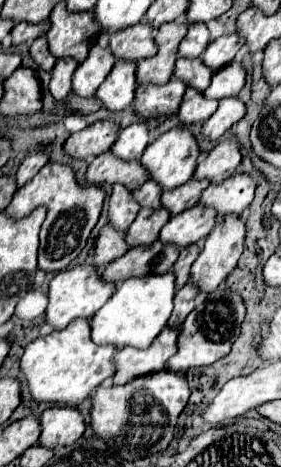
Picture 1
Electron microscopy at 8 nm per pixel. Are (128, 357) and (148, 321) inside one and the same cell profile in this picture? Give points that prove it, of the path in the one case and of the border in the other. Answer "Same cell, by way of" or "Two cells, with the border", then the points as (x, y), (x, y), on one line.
Two cells, with the border (117, 349), (123, 349), (127, 346), (135, 347), (136, 349), (147, 349), (152, 344), (152, 341), (154, 341), (154, 339), (167, 326)

